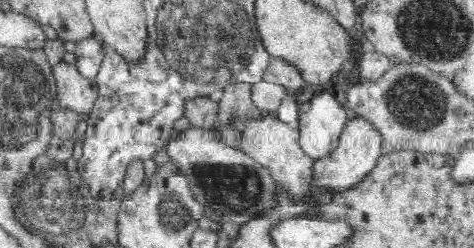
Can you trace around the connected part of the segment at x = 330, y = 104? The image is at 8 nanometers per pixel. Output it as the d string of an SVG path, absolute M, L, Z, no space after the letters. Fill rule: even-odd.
M319 91L317 95L307 92L306 100L301 106L297 122L300 133L299 144L310 157L317 161L329 155L337 147L339 136L351 118L351 111L343 109L341 103L335 99L335 95L326 91Z

